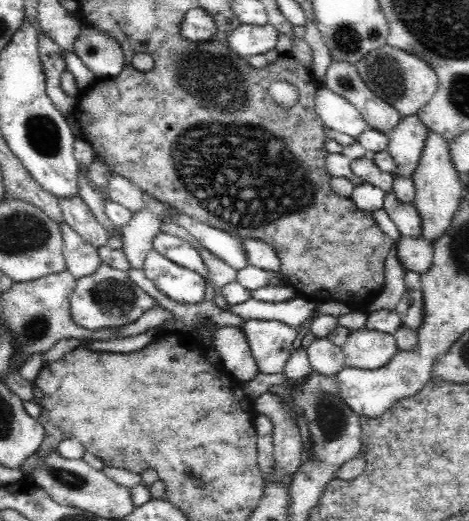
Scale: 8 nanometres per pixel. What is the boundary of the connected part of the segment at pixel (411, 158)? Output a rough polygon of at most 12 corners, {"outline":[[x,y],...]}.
{"outline":[[417,113],[387,133],[395,176],[412,177],[427,145]]}

